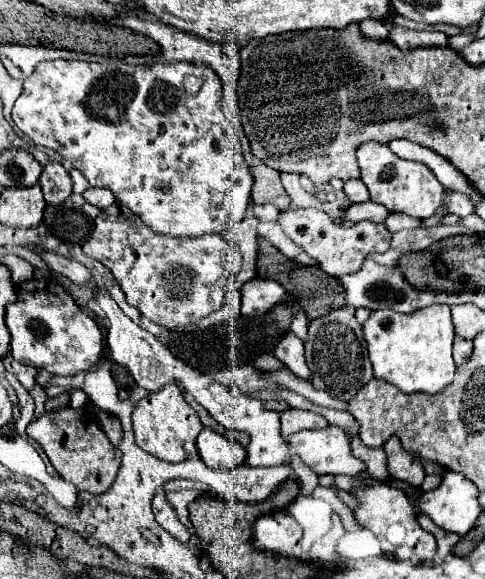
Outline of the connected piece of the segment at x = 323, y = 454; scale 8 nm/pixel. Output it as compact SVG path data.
M336 426L324 430L302 430L290 436L288 444L316 474L364 476L364 462L354 458L348 436Z

